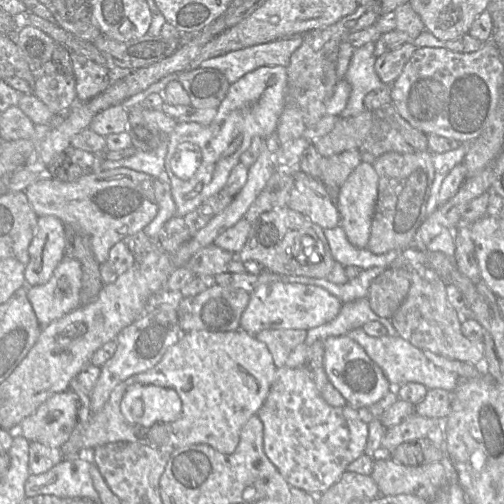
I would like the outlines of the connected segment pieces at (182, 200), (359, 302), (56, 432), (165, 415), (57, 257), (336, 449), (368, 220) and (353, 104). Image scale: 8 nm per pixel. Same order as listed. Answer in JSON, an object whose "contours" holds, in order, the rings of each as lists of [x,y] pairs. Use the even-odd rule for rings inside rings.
{"contours":[[[[263,66],[245,74],[232,84],[217,110],[217,115],[208,125],[178,123],[160,109],[143,111],[145,120],[159,129],[168,140],[165,170],[170,179],[172,197],[176,204],[175,216],[184,216],[196,210],[208,197],[224,189],[232,169],[240,163],[240,156],[250,147],[254,137],[275,136],[279,117],[285,103],[287,70],[283,66]]],[[[368,297],[359,298],[354,301],[344,303],[340,313],[328,323],[307,330],[305,344],[311,347],[317,340],[324,341],[330,336],[346,335],[349,331],[361,328],[371,321],[381,323],[387,330],[387,335],[397,336],[391,319],[378,316],[370,307]]],[[[70,390],[47,399],[38,409],[21,421],[16,432],[29,442],[61,448],[78,422],[78,401]]],[[[136,384],[125,392],[120,409],[127,421],[132,420],[132,414],[136,424],[151,428],[158,422],[176,421],[182,412],[182,402],[174,389]]],[[[55,216],[37,219],[37,230],[29,245],[29,262],[25,266],[26,286],[46,284],[65,256],[65,225]]],[[[306,366],[277,368],[268,396],[257,416],[263,423],[263,448],[291,487],[318,497],[341,478],[346,467],[364,454],[368,424],[349,405],[332,407],[317,390]]],[[[361,162],[340,187],[337,209],[349,242],[367,248],[378,197],[379,177],[370,163]]],[[[372,42],[354,49],[348,70],[344,76],[344,79],[351,85],[352,90],[347,105],[340,114],[340,118],[342,119],[354,117],[364,112],[366,110],[364,106],[365,96],[371,91],[380,90],[385,86],[390,86],[384,84],[375,71],[376,57],[374,54],[374,50],[375,43]]]]}

